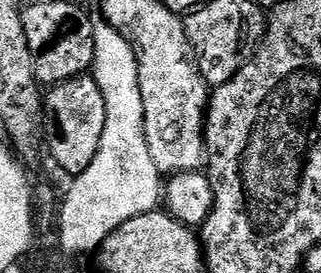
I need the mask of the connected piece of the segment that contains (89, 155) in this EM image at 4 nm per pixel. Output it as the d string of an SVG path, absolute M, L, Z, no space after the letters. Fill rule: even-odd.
M94 75L74 76L65 82L54 85L45 96L45 148L51 156L68 172L68 177L81 175L97 158L97 150L101 146L101 134L105 134L105 94L101 94L101 86L97 86Z

